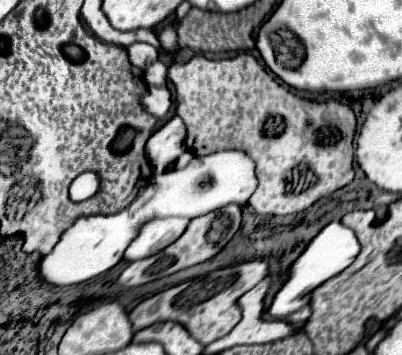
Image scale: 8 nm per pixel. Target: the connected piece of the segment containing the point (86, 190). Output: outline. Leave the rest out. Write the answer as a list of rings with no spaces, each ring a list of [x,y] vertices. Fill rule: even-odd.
[[[84,172],[70,184],[69,196],[72,201],[83,201],[87,199],[87,195],[96,194],[97,190],[99,190],[99,176],[94,172]]]

